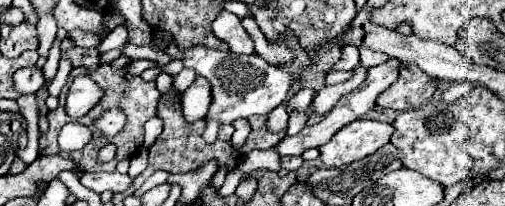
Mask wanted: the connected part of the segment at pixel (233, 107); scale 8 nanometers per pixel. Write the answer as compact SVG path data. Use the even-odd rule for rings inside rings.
M163 30L153 31L155 40L160 41L161 49L174 59L184 60L184 67L193 68L199 76L205 76L211 82L211 106L207 112L207 120L217 120L219 124L231 124L237 118L249 118L253 114L269 114L277 108L285 98L293 84L293 74L285 72L283 68L269 66L257 54L233 54L233 52L219 52L207 46L193 46L189 50L180 52L173 44L172 36Z

